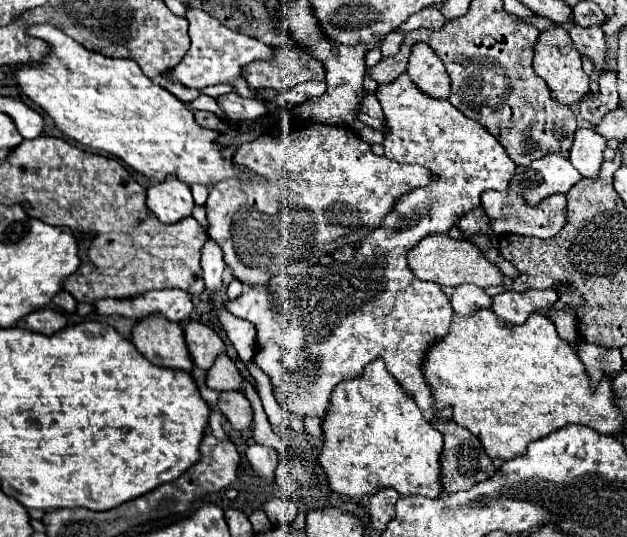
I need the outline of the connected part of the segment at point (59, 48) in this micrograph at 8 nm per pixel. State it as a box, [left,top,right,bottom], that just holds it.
[16,25,248,187]

